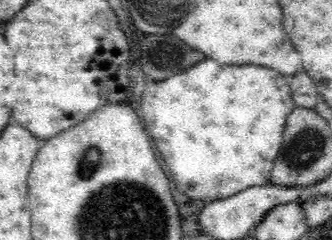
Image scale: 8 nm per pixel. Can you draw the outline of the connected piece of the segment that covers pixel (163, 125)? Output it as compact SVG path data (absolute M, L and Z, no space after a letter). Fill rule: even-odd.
M206 59L166 81L145 85L142 117L146 132L156 143L156 149L160 149L160 157L168 165L176 189L192 199L213 202L232 197L250 186L266 186L282 145L284 123L295 108L290 95L290 79L292 77L284 77L274 69L256 65L220 67L216 61Z

